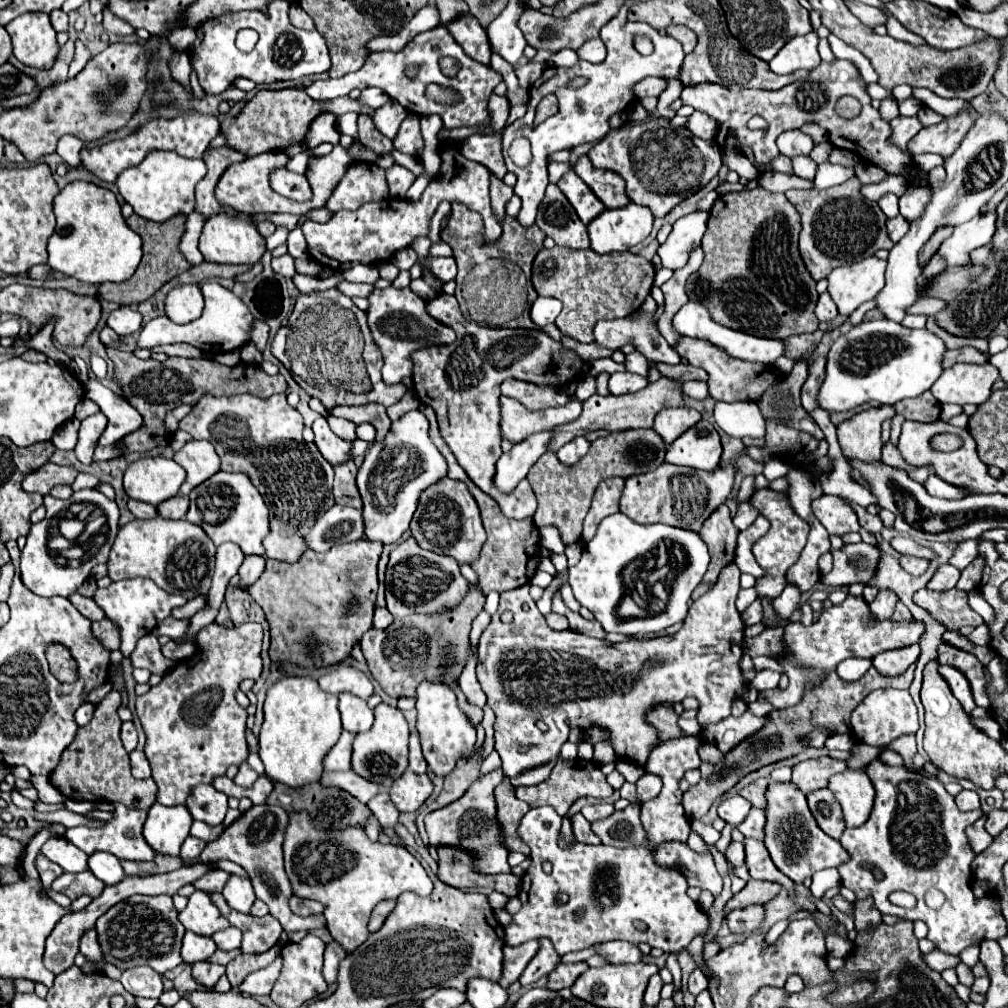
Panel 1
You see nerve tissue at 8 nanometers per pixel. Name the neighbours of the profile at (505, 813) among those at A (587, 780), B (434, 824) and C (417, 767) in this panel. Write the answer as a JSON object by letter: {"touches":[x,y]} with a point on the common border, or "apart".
{"A":{"touches":[521,799]},"B":{"touches":[498,819]},"C":"apart"}

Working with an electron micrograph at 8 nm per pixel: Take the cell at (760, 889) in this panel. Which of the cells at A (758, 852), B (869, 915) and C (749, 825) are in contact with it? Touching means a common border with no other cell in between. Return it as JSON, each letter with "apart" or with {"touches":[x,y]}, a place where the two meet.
{"A":{"touches":[768,880]},"B":"apart","C":"apart"}

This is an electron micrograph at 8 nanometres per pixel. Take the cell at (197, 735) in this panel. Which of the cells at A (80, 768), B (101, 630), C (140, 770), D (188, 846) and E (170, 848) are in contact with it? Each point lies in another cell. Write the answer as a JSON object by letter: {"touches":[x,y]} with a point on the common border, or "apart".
{"A":{"touches":[155,788]},"B":"apart","C":{"touches":[148,763]},"D":"apart","E":{"touches":[168,805]}}

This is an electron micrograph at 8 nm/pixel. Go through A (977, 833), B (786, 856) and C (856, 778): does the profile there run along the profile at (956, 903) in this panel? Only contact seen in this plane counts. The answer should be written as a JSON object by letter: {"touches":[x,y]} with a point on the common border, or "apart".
{"A":{"touches":[966,835]},"B":{"touches":[846,852]},"C":{"touches":[873,801]}}

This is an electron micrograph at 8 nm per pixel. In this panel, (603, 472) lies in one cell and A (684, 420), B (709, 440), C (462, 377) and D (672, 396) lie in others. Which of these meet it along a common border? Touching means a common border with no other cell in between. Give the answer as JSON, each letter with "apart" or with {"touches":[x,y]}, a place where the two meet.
{"A":{"touches":[660,436]},"B":{"touches":[665,453]},"C":{"touches":[534,494]},"D":{"touches":[631,429]}}

